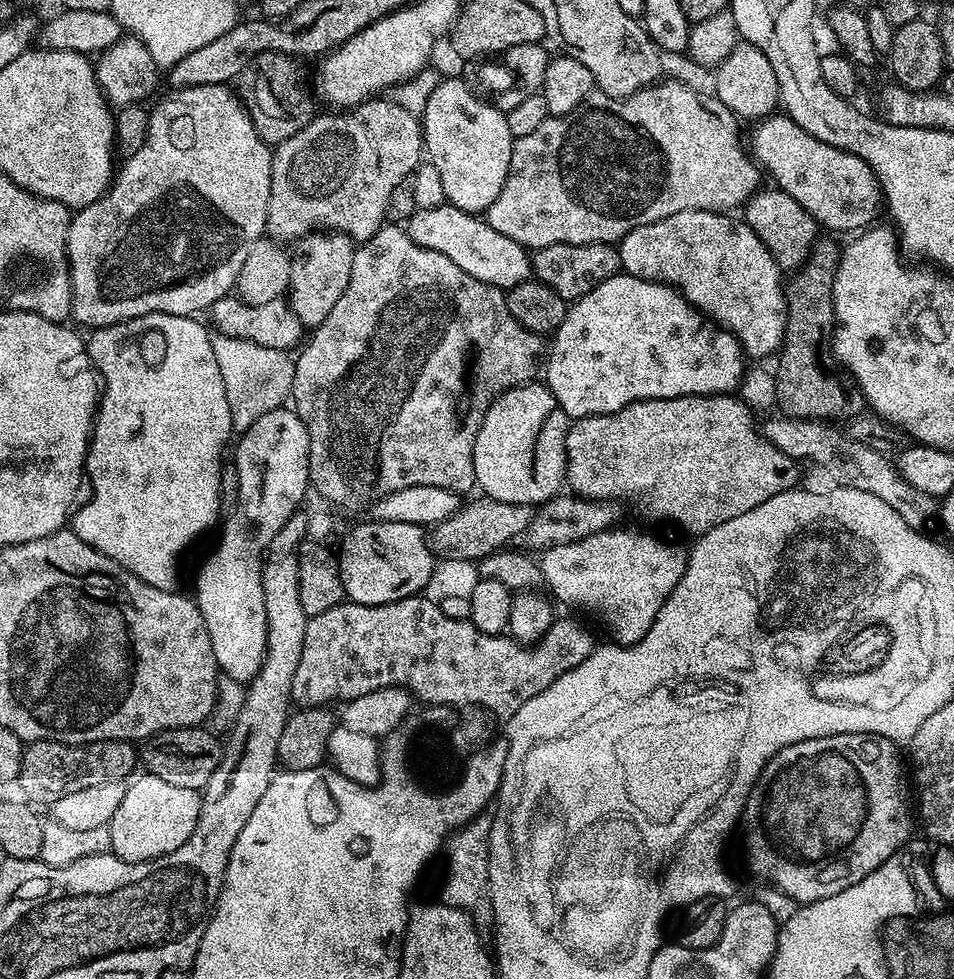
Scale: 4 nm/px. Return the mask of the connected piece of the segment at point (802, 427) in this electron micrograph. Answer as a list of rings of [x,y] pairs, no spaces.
[[[776,414],[773,420],[763,421],[762,435],[772,443],[778,450],[782,450],[782,454],[786,454],[791,460],[797,462],[805,462],[809,460],[812,464],[817,464],[826,475],[832,479],[833,485],[841,488],[853,488],[854,490],[866,490],[866,494],[874,494],[874,498],[882,498],[882,502],[886,502],[886,506],[890,506],[902,519],[912,528],[923,529],[924,523],[932,516],[932,511],[937,511],[938,504],[933,497],[926,495],[925,492],[914,490],[914,486],[910,486],[910,482],[906,482],[898,475],[898,468],[895,463],[888,461],[889,457],[885,453],[874,450],[870,446],[866,446],[862,442],[852,439],[851,435],[838,432],[837,427],[831,426],[829,423],[819,420],[793,420],[791,416]]]

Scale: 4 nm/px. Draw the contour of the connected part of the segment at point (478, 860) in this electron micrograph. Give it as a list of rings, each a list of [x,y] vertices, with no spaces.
[[[485,810],[469,822],[455,829],[446,841],[448,873],[444,876],[443,903],[469,912],[477,925],[492,923],[492,903],[488,897],[488,871],[490,870],[490,826],[493,813]]]

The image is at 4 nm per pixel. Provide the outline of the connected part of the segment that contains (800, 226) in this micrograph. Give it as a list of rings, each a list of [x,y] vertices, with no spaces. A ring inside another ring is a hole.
[[[775,186],[761,187],[751,196],[742,209],[742,220],[754,234],[760,236],[773,255],[774,262],[784,274],[791,274],[804,265],[806,258],[812,253],[813,244],[818,239],[818,225],[815,218],[801,204],[794,202],[790,194]]]

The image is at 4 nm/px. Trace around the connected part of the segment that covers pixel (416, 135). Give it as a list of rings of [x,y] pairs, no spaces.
[[[373,98],[332,115],[336,116],[317,115],[298,134],[275,145],[266,232],[277,242],[292,242],[321,230],[345,232],[354,242],[368,240],[385,223],[386,202],[390,202],[394,186],[409,179],[422,163],[425,151],[421,121],[417,113],[406,110],[395,99]]]

